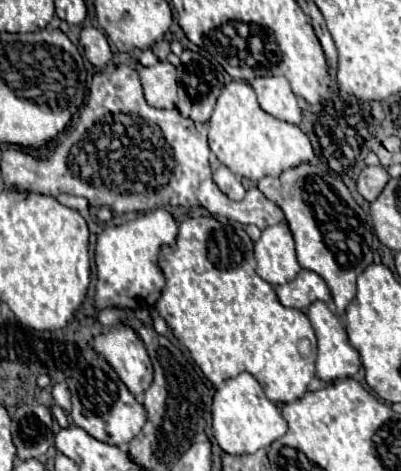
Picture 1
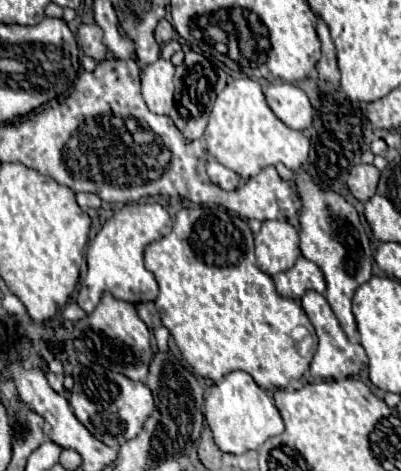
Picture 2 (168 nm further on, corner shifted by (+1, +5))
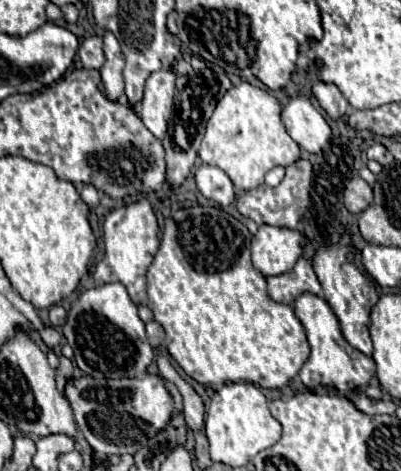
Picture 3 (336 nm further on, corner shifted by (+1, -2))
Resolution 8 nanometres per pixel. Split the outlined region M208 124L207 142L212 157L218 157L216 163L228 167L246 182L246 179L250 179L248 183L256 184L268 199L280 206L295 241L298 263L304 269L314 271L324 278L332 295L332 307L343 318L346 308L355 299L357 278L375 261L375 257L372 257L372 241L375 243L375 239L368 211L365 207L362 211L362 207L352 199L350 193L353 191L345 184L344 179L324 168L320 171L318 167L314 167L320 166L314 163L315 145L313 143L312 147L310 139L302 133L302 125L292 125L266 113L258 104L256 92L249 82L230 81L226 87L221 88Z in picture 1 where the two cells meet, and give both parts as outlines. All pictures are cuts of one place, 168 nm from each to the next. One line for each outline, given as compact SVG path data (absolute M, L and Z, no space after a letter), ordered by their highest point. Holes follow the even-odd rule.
M230 81L221 88L214 112L208 121L207 142L216 163L228 167L242 180L257 183L262 177L278 178L284 171L302 163L316 161L316 149L302 133L302 125L280 121L258 104L256 92L246 81Z
M302 163L293 169L281 173L278 178L262 177L256 184L258 189L280 206L285 215L285 220L290 226L290 232L295 241L295 250L298 263L309 271L324 278L326 285L330 288L333 304L332 307L336 314L342 318L345 316L346 308L355 299L357 293L357 278L366 268L375 261L372 257L372 241L375 243L374 232L368 217L368 211L352 199L352 189L341 179L330 171L322 168L320 171L316 163Z

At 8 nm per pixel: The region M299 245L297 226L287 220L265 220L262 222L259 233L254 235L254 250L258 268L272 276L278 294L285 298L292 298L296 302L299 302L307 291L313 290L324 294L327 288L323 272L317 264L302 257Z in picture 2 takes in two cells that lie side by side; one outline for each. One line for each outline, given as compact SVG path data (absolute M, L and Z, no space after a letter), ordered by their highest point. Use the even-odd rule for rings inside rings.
M265 220L254 235L255 257L258 268L274 276L290 270L302 257L300 239L295 224L287 220Z
M305 257L298 258L290 270L274 274L272 280L278 294L285 298L292 298L296 302L299 302L307 291L313 290L324 294L327 288L319 266Z

